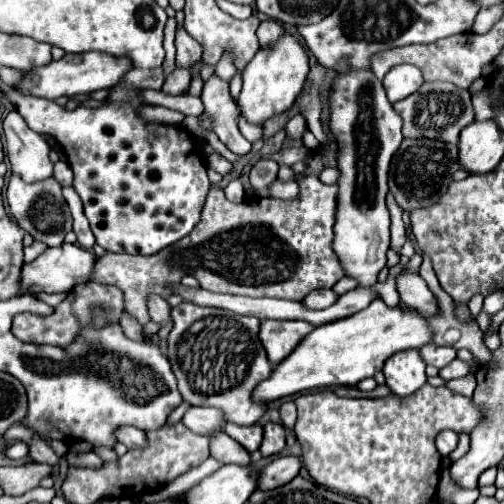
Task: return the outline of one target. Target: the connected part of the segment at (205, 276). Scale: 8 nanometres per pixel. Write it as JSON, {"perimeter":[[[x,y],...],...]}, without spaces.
{"perimeter":[[[304,174],[298,178],[300,194],[294,200],[276,200],[276,198],[258,198],[244,200],[234,204],[226,200],[222,188],[212,186],[206,204],[202,210],[202,218],[196,228],[178,240],[176,244],[160,250],[154,256],[130,256],[130,254],[114,254],[106,252],[98,256],[92,270],[92,280],[102,284],[118,286],[124,292],[124,308],[130,312],[140,324],[150,320],[146,308],[148,294],[160,294],[168,298],[172,292],[166,288],[170,282],[180,282],[184,274],[196,276],[200,286],[210,292],[222,294],[242,294],[252,298],[286,298],[286,300],[304,300],[306,294],[318,288],[332,288],[342,276],[344,270],[332,252],[332,226],[334,226],[334,210],[336,210],[336,184],[326,186],[314,174]]]}

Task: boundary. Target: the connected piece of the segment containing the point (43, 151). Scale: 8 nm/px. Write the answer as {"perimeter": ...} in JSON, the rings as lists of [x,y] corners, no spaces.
{"perimeter":[[[10,112],[4,118],[4,136],[12,170],[24,182],[38,182],[52,176],[48,142],[32,132],[18,112]]]}

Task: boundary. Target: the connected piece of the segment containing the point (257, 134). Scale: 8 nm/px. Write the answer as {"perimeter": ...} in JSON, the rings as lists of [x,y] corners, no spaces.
{"perimeter":[[[241,115],[238,117],[238,127],[242,136],[246,136],[250,142],[256,142],[256,140],[262,138],[262,126],[246,122],[245,118]]]}

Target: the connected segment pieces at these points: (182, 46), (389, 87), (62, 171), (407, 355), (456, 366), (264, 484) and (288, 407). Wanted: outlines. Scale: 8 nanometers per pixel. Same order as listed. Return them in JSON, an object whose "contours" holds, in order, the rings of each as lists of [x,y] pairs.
{"contours":[[[[176,28],[176,66],[178,68],[190,68],[202,58],[202,46],[182,28]]],[[[402,64],[402,66],[394,66],[386,76],[384,76],[384,88],[386,88],[386,94],[388,94],[388,100],[394,104],[410,94],[414,94],[424,78],[422,78],[422,72],[418,72],[418,68],[410,66],[410,64]]],[[[58,162],[54,168],[54,178],[60,180],[62,186],[72,186],[73,172],[67,162]]],[[[418,348],[406,350],[406,352],[396,352],[390,356],[382,368],[386,376],[388,388],[398,394],[398,396],[410,396],[418,388],[426,384],[426,374],[424,374],[424,360],[420,356]]],[[[454,360],[454,362],[450,362],[448,366],[444,366],[442,370],[440,370],[440,376],[448,382],[448,380],[454,380],[454,378],[462,378],[462,376],[466,376],[470,372],[470,366],[466,364],[466,362],[462,362],[462,360]]],[[[280,456],[272,460],[258,474],[258,490],[274,490],[278,486],[288,484],[292,478],[298,476],[300,468],[302,462],[296,456]]],[[[290,400],[290,402],[284,402],[282,406],[280,406],[280,418],[282,418],[282,424],[284,424],[284,428],[294,428],[294,424],[296,424],[296,404]]]]}

